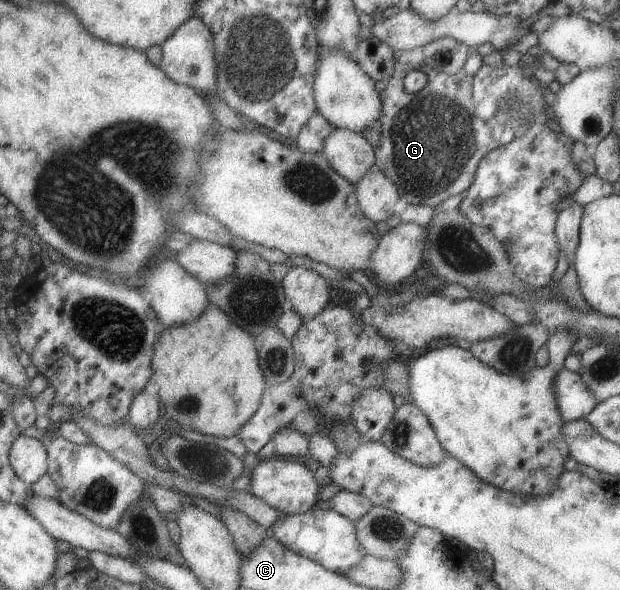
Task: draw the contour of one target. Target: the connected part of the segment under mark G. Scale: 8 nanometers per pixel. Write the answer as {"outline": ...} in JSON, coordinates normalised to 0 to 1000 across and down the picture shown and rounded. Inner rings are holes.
{"outline":[[[639,103],[626,144],[611,158],[616,180],[606,217],[615,231],[610,249],[603,254],[605,280],[640,315],[645,334],[656,344],[700,351],[721,334],[750,324],[760,314],[771,273],[798,249],[815,247],[824,236],[831,236],[831,220],[845,207],[844,186],[856,178],[844,178],[827,163],[815,171],[810,212],[798,198],[789,205],[777,203],[765,193],[761,129],[753,127],[747,115],[721,127],[679,107],[669,117],[679,119],[689,129],[687,146],[669,158],[656,158],[650,151],[648,134],[665,114],[666,108],[648,110]]]}

